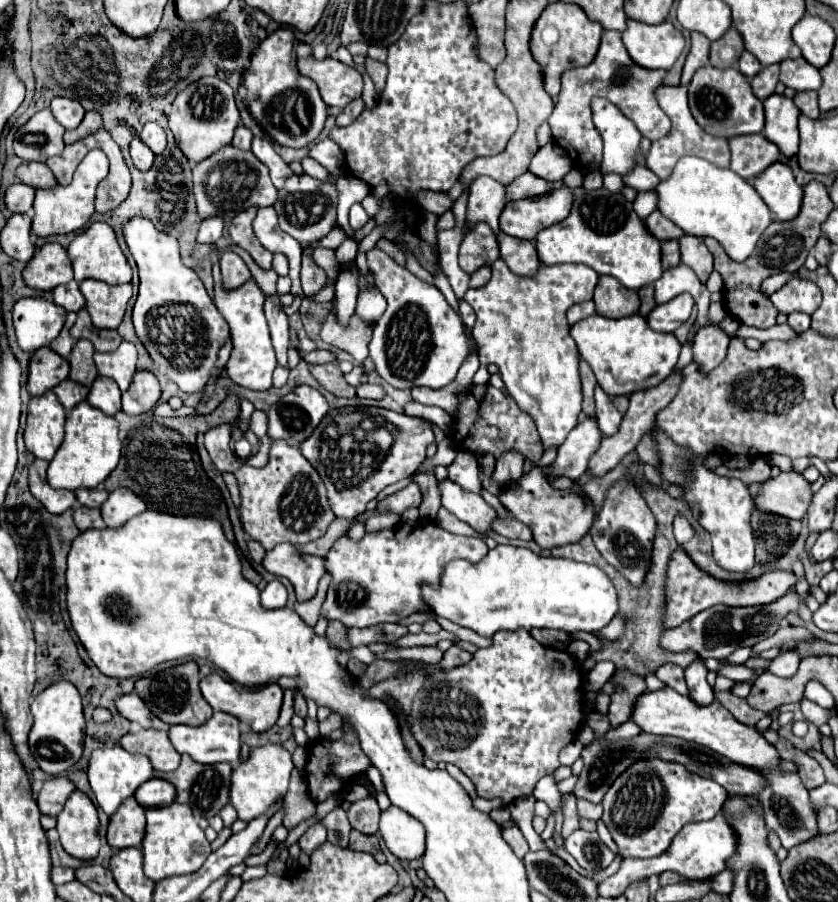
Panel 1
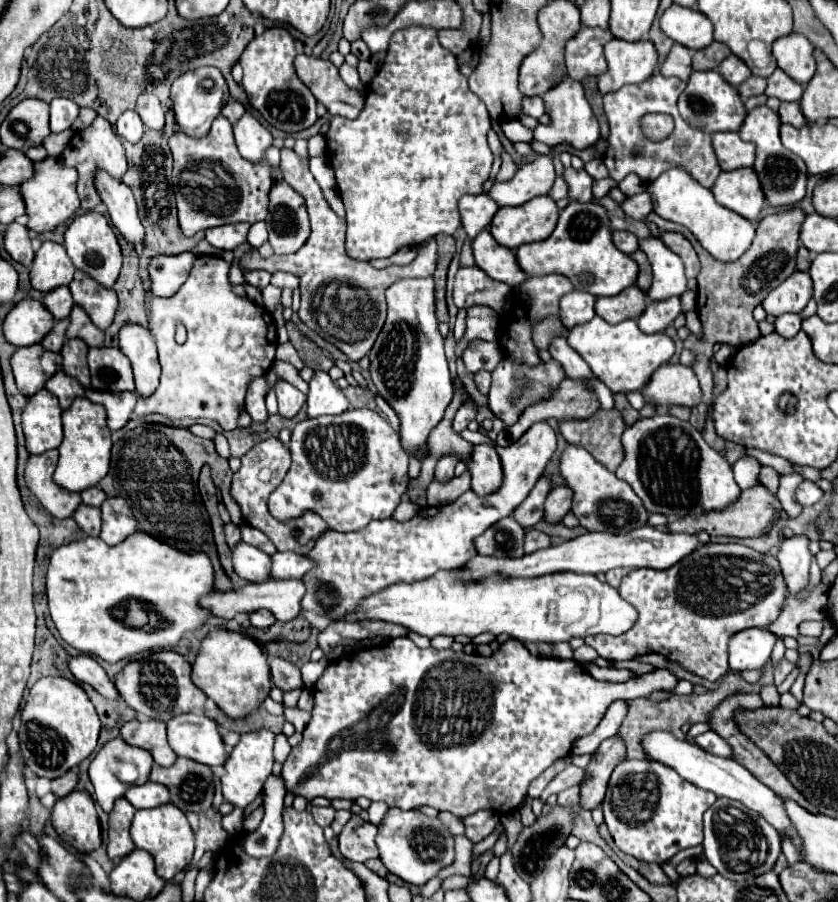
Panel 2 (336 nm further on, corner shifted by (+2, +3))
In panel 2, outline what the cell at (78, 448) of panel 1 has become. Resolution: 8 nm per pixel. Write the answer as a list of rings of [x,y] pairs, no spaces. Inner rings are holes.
[[[86,397],[74,399],[70,409],[62,413],[62,425],[64,425],[64,441],[58,447],[60,461],[54,471],[54,481],[74,493],[82,493],[88,487],[98,485],[98,481],[108,473],[110,469],[110,429],[106,425],[106,409],[102,405],[92,403]]]

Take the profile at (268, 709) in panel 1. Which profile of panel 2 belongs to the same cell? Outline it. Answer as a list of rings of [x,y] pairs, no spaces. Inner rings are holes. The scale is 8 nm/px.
[[[214,629],[200,643],[196,661],[192,663],[192,681],[206,693],[206,697],[214,699],[228,717],[236,719],[248,715],[254,707],[262,705],[272,689],[268,653],[258,641],[244,633]]]

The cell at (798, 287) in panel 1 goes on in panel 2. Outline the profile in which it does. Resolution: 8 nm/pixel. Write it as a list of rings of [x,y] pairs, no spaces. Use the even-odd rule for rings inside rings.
[[[794,271],[784,283],[768,293],[762,301],[762,307],[768,315],[784,315],[784,313],[802,313],[802,309],[812,299],[812,283],[810,275],[802,271]]]

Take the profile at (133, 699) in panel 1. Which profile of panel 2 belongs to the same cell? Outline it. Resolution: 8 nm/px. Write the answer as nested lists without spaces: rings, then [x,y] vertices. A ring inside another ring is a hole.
[[[78,655],[72,657],[68,663],[72,675],[80,681],[80,683],[88,683],[92,685],[100,695],[104,695],[106,699],[118,699],[118,691],[114,687],[114,683],[108,679],[108,675],[104,673],[104,669],[96,663],[96,659],[88,657],[88,655]]]

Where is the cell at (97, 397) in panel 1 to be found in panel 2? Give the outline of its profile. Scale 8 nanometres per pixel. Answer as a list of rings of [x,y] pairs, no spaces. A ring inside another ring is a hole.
[[[86,391],[86,397],[92,403],[100,403],[108,411],[108,427],[110,431],[122,429],[134,413],[136,405],[136,395],[134,393],[102,393],[102,391]]]

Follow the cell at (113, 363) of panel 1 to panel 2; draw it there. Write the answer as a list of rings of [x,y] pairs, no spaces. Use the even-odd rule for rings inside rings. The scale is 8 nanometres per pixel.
[[[94,347],[88,351],[88,367],[92,375],[92,389],[120,393],[134,391],[132,367],[126,355],[116,347]]]

